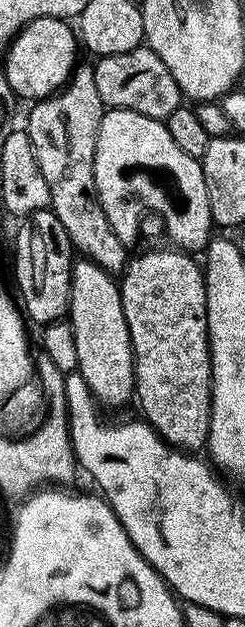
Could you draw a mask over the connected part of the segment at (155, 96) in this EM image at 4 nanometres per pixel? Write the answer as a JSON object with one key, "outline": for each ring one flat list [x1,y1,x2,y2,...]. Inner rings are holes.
{"outline":[[146,44,129,52,102,56,96,62,99,63,94,63,93,69,97,80,97,92,104,107,132,110,141,112,141,116,166,120,184,101,177,80,173,80,173,72,165,68,165,60,161,60,161,56,157,56,157,52,153,52]]}

